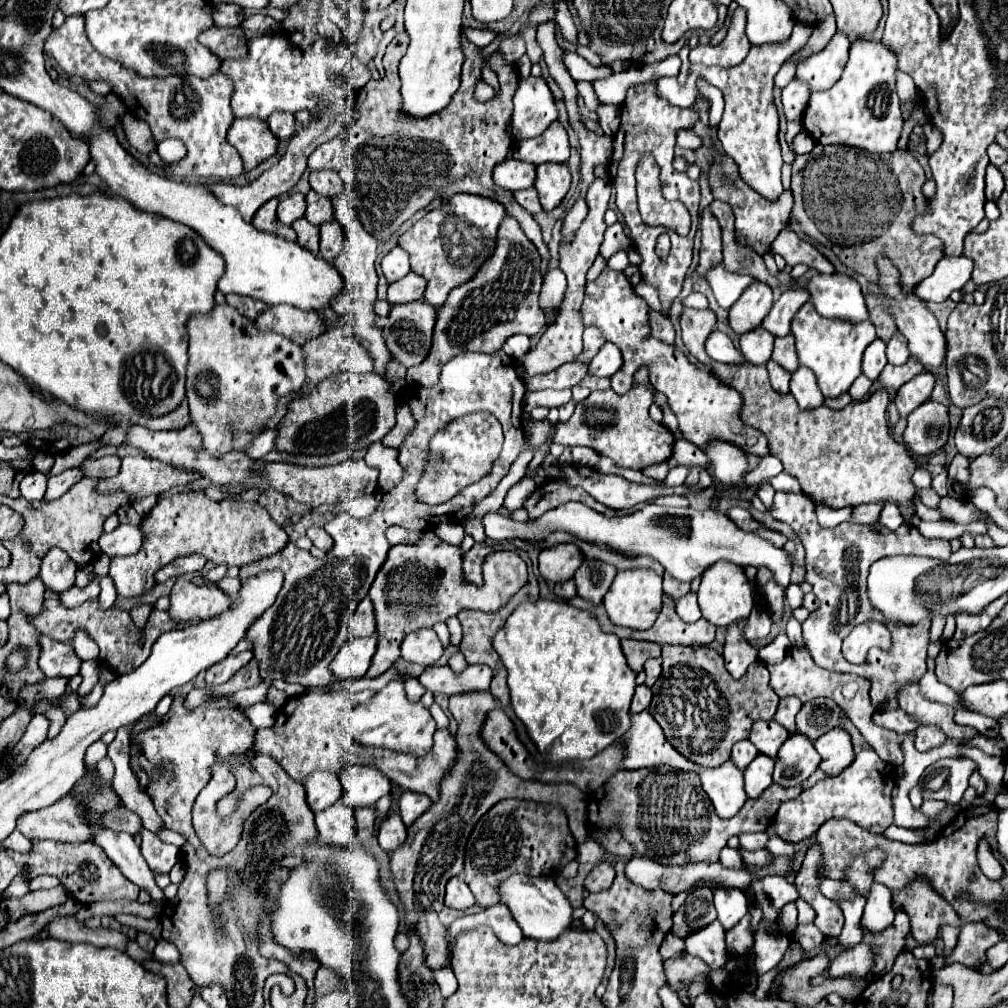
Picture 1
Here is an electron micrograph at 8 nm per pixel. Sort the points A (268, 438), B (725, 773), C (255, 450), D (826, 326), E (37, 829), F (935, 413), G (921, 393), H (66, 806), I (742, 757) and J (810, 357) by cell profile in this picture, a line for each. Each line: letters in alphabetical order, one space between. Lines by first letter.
A C
B
D J
E H
F
G
I

